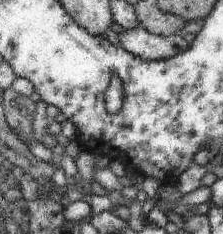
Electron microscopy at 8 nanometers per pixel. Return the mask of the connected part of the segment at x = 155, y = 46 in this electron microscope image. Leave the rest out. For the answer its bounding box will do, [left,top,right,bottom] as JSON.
[118,25,190,63]

